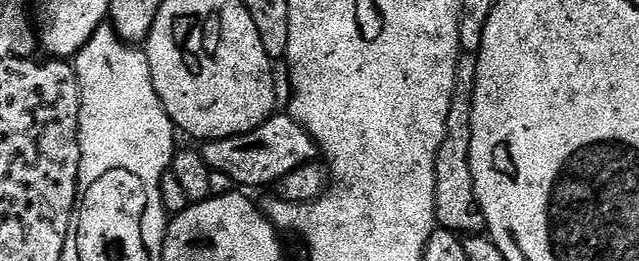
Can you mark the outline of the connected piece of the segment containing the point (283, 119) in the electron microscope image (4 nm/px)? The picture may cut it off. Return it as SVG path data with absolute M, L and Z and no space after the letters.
M276 112L266 122L249 132L204 141L201 153L211 171L231 176L236 187L267 186L271 188L276 182L289 176L289 172L301 168L301 164L316 161L317 147L315 141L309 136L309 132L305 132L305 128L297 124L297 120L292 118L290 113Z

